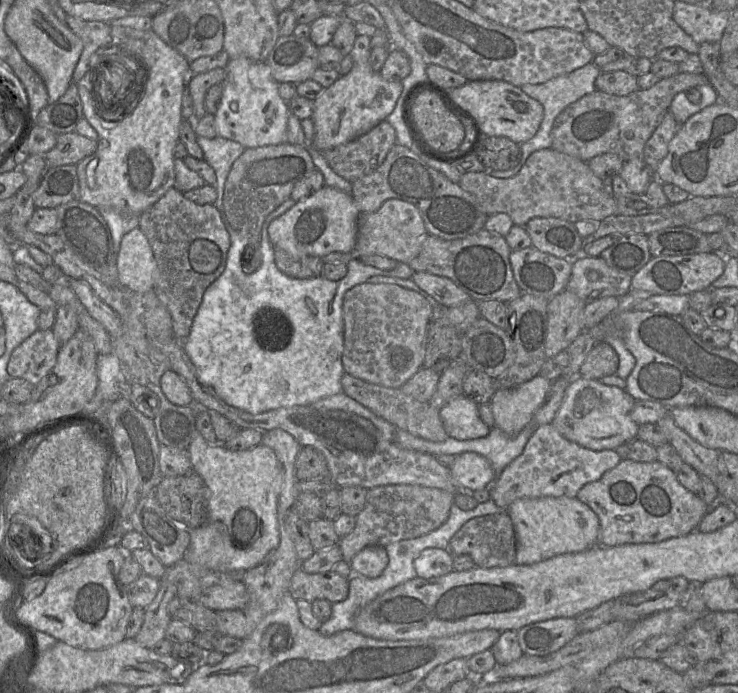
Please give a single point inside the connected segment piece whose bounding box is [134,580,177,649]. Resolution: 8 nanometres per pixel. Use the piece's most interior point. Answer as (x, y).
(156, 615)

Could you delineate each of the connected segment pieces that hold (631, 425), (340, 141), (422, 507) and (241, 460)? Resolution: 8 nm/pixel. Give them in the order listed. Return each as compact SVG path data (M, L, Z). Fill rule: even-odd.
M577 376L566 388L552 425L563 437L586 449L615 450L637 438L639 425L631 418L635 402L625 390Z
M357 35L350 53L353 60L352 70L339 78L314 100L311 120L314 124L312 147L326 151L349 143L366 134L394 110L403 86L401 82L387 81L379 72L371 69L369 58L372 48L370 37Z
M405 484L385 485L369 489L366 495L365 506L355 517L356 524L353 531L339 541L338 547L342 553L342 560L350 564L352 558L368 546L386 547L401 540L421 537L438 529L449 517L451 506L454 504L455 494L436 488Z
M196 428L187 450L193 472L202 477L208 488L208 520L202 526L189 530L190 542L183 559L212 571L244 573L260 564L280 542L277 507L281 471L275 452L263 444L247 450L231 451L223 444L208 443Z

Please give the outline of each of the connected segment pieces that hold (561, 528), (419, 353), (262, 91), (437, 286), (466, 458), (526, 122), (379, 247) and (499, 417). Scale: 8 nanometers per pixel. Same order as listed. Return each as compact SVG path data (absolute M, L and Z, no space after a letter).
M567 497L523 498L506 510L516 534L516 565L532 565L552 557L583 552L598 545L599 519L578 499Z
M365 282L349 289L343 298L345 373L389 388L400 388L423 365L424 335L431 304L419 293L393 284Z
M244 57L230 59L224 71L222 97L215 114L217 136L238 142L246 149L287 143L288 102L280 97L279 83L274 79L267 62L254 62Z
M427 272L413 273L411 280L445 307L454 307L473 300L449 278Z
M473 452L457 455L449 469L457 491L470 493L489 489L496 478L489 461Z
M468 81L461 87L449 90L453 101L474 115L486 136L504 136L515 143L524 143L537 133L543 120L543 106L520 87L505 81Z
M389 199L378 210L360 214L353 257L379 255L408 264L418 256L428 235L423 218L416 206L400 199Z
M537 375L523 384L498 389L489 402L495 427L508 436L516 436L529 425L550 386L551 381Z

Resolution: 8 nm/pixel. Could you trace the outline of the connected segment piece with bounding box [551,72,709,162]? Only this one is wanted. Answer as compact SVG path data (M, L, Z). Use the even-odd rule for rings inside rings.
M682 73L660 79L647 89L637 89L626 96L595 90L568 105L555 119L551 137L554 150L588 162L593 157L614 153L624 162L642 157L645 143L668 112L674 96L701 85L709 84L704 73Z

